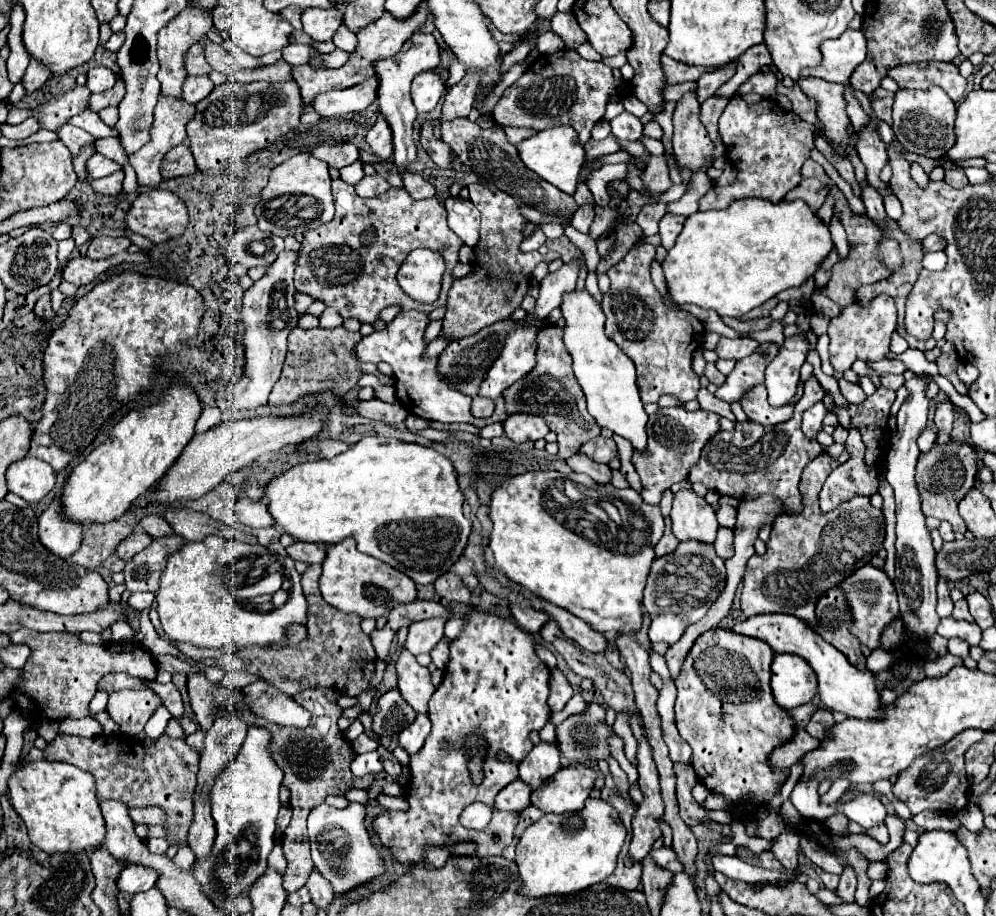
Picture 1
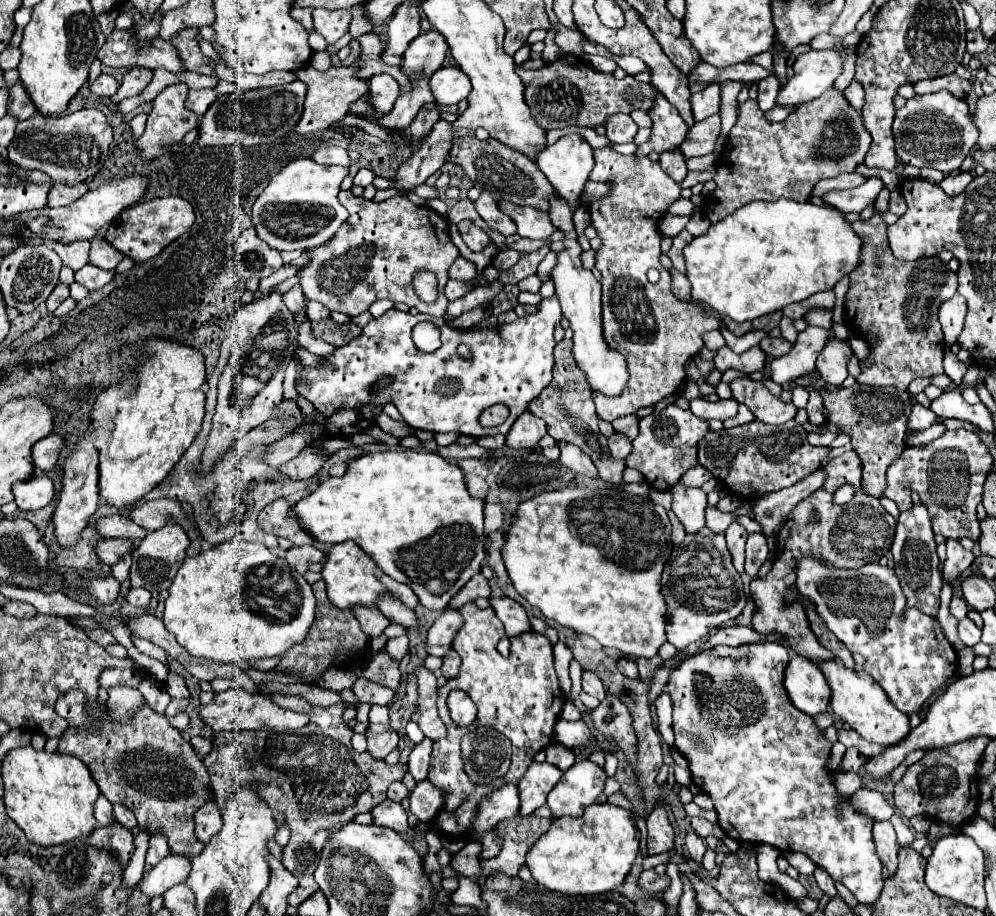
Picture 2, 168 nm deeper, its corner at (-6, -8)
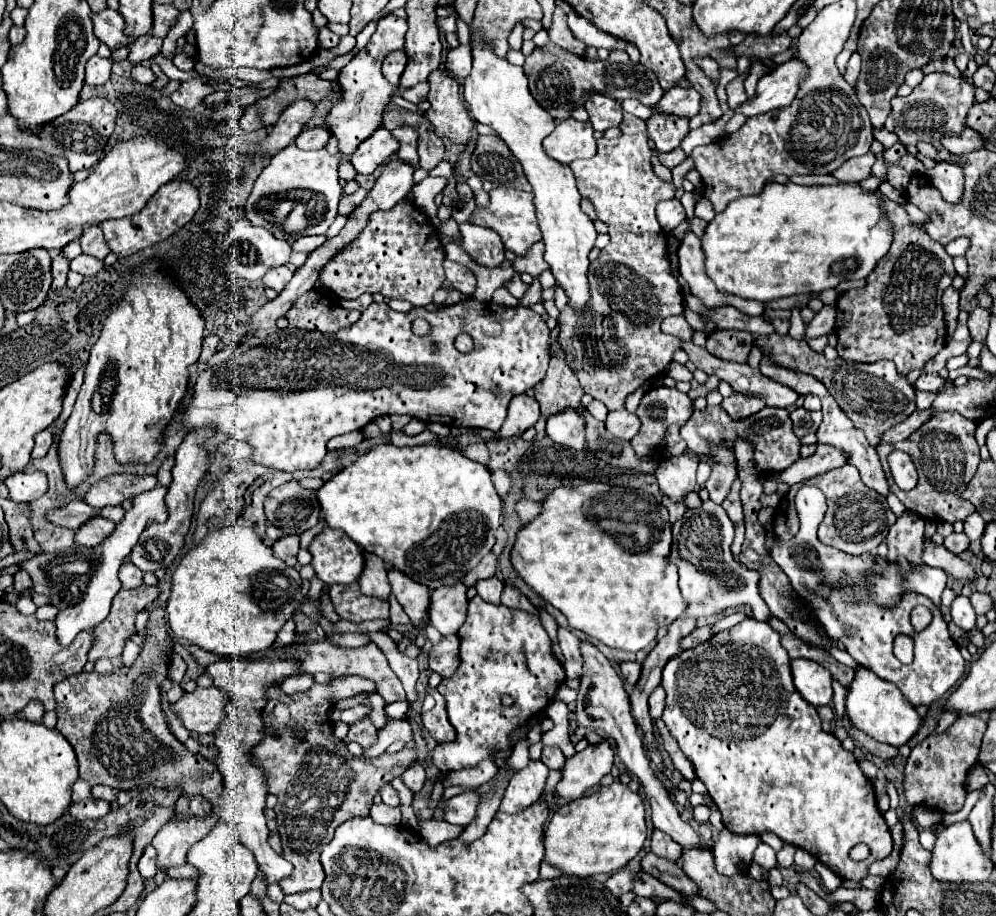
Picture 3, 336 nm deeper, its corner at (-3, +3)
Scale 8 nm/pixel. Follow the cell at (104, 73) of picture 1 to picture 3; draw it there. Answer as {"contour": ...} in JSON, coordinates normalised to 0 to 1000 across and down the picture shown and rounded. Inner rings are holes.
{"contour":[[[93,60],[85,73],[85,91],[87,93],[103,93],[111,84],[111,67],[99,60]]]}

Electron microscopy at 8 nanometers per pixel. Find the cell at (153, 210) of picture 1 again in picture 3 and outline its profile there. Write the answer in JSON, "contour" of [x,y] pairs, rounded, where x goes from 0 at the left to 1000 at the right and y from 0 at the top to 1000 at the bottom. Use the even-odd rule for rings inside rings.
{"contour":[[[170,198],[166,200],[154,215],[152,219],[146,224],[146,228],[136,235],[136,237],[123,237],[123,239],[109,239],[101,243],[101,250],[105,254],[105,261],[109,265],[109,272],[117,278],[117,281],[130,281],[134,276],[138,276],[140,272],[152,270],[154,265],[168,261],[170,257],[174,257],[178,250],[182,250],[186,243],[192,241],[192,237],[196,235],[196,230],[200,228],[200,209],[188,200],[188,198]]]}

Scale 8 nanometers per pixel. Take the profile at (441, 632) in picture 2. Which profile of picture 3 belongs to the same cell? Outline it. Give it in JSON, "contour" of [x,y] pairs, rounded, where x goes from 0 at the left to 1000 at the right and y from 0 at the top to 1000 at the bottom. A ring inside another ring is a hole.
{"contour":[[[465,634],[455,641],[441,641],[433,650],[433,682],[443,693],[455,693],[469,674],[469,641]]]}

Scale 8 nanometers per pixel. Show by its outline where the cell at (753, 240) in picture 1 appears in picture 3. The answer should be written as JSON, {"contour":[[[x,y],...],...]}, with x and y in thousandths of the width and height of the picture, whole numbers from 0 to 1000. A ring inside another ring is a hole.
{"contour":[[[770,200],[762,213],[754,215],[744,215],[738,217],[730,224],[726,233],[722,233],[712,246],[706,257],[706,274],[708,274],[708,291],[710,300],[716,305],[720,316],[742,322],[746,326],[758,326],[764,331],[784,326],[784,324],[794,324],[794,322],[804,322],[804,320],[814,320],[814,318],[828,318],[834,313],[840,313],[846,307],[860,307],[868,305],[881,287],[891,278],[895,263],[897,263],[897,248],[891,239],[891,233],[887,230],[887,217],[879,209],[866,209],[862,200],[842,200],[842,202],[798,202],[798,200]]]}

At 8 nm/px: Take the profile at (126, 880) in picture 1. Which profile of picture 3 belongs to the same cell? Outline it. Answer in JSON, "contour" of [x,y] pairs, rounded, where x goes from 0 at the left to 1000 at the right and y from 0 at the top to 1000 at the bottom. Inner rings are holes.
{"contour":[[[214,888],[208,890],[206,894],[174,892],[172,896],[168,896],[152,918],[152,922],[158,927],[158,944],[168,949],[186,944],[190,925],[204,916],[208,907],[216,903],[218,894],[220,892]]]}

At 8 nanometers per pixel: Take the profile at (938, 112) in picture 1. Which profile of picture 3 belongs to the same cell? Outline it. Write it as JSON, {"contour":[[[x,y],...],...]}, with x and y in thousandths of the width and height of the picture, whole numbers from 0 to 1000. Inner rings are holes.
{"contour":[[[933,80],[917,97],[911,106],[899,106],[897,128],[899,128],[899,145],[905,156],[919,158],[921,154],[943,154],[947,147],[965,145],[969,141],[969,128],[973,117],[979,110],[979,95],[971,91],[967,84],[955,84],[951,80]]]}

